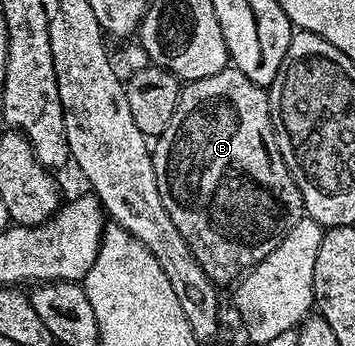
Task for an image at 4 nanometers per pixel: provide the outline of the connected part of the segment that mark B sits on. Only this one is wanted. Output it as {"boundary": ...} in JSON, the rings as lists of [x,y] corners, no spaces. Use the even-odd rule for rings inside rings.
{"boundary":[[[230,65],[219,73],[211,73],[211,77],[186,82],[182,86],[177,108],[167,129],[163,129],[163,133],[156,136],[151,150],[155,177],[159,181],[159,197],[163,197],[163,205],[171,213],[171,221],[175,221],[175,229],[179,229],[179,233],[183,233],[183,241],[187,241],[187,245],[191,245],[191,253],[195,253],[199,265],[203,265],[207,277],[211,277],[213,283],[224,285],[224,283],[231,282],[230,284],[232,284],[242,273],[250,271],[256,263],[266,259],[277,248],[279,240],[294,225],[302,222],[305,215],[303,197],[299,193],[299,185],[295,185],[295,181],[283,161],[283,153],[279,153],[277,134],[273,131],[273,118],[269,112],[268,90],[255,85],[255,81],[251,81],[251,77],[247,77],[237,67]]]}

